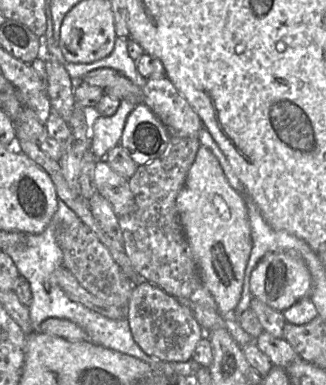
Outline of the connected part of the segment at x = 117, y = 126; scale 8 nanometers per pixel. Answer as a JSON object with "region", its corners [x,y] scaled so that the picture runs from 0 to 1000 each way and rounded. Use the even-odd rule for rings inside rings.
{"region":[[[371,260],[344,301],[307,301],[285,325],[282,395],[294,416],[319,413],[337,387],[368,374],[387,309],[414,273]]]}

